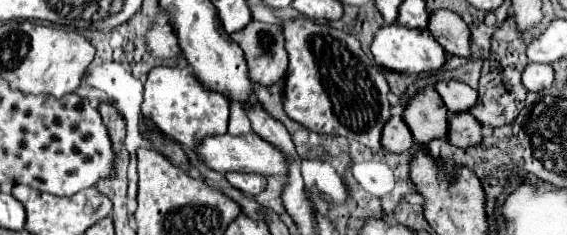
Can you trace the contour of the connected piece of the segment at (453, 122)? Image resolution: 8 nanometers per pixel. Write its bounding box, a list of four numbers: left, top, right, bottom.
[448,113,482,147]

